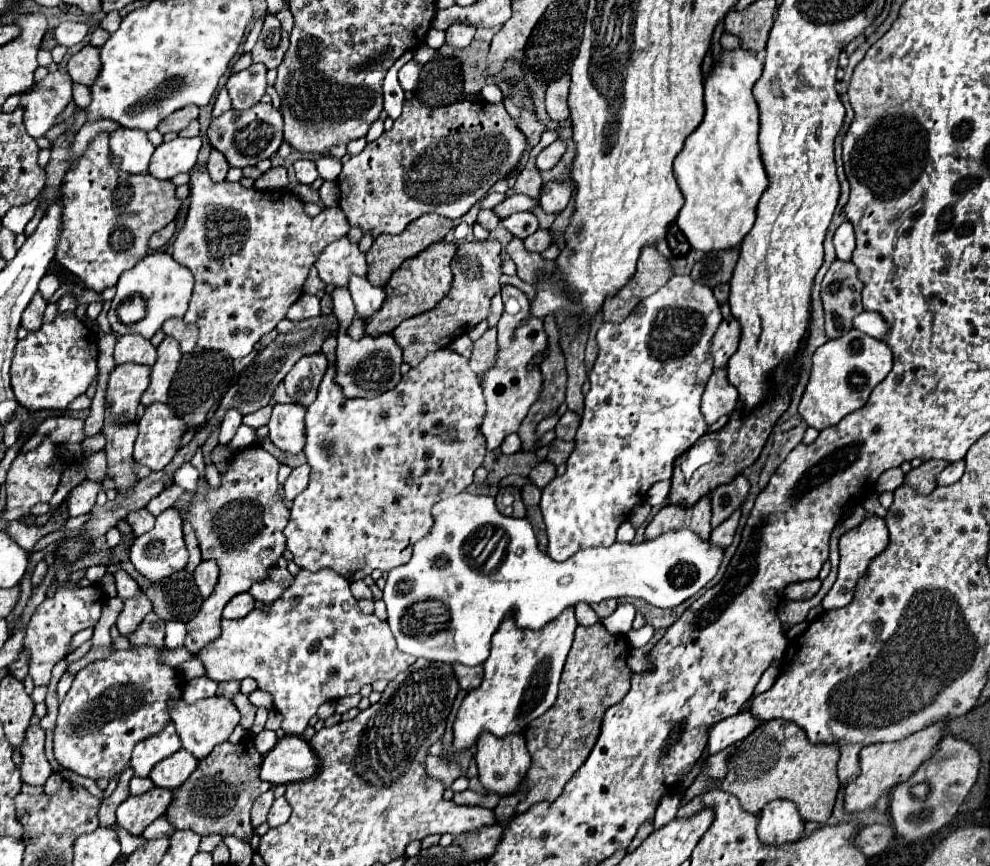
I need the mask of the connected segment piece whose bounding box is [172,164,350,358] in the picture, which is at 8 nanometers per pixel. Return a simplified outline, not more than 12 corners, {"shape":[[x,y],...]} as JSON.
{"shape":[[190,174],[172,258],[198,346],[252,352],[350,230],[290,190]]}

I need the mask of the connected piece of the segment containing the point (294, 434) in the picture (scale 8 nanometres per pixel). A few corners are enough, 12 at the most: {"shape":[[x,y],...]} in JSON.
{"shape":[[274,404],[270,440],[284,452],[304,448],[300,404]]}

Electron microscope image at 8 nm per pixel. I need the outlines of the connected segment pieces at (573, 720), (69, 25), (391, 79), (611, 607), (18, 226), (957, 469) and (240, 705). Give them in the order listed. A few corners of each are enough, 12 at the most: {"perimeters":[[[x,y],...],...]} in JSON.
{"perimeters":[[[576,628],[558,700],[528,724],[514,814],[556,800],[630,688],[630,644]],[[62,22],[54,30],[58,44],[74,46],[88,34],[84,22]],[[408,51],[388,70],[384,80],[384,110],[390,118],[402,112],[404,90],[398,70],[413,59]],[[618,600],[592,604],[600,618],[608,618],[618,606]],[[44,188],[34,202],[10,208],[2,218],[4,228],[24,232],[42,201]],[[964,460],[948,464],[938,474],[938,486],[958,482],[964,474]],[[236,694],[234,706],[242,714],[240,726],[248,730],[254,722],[256,706],[248,696]]]}

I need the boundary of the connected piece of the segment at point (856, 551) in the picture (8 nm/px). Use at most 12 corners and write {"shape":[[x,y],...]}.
{"shape":[[868,516],[840,538],[838,578],[826,610],[852,602],[856,580],[888,546],[882,518]]}

